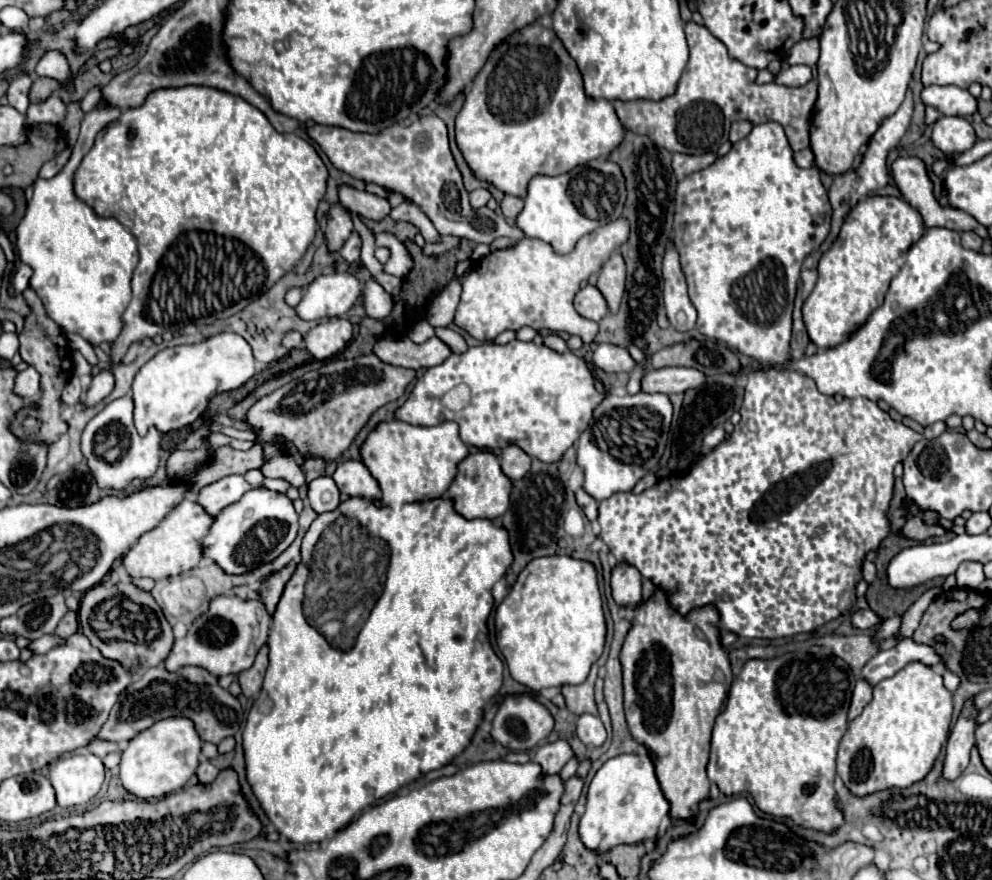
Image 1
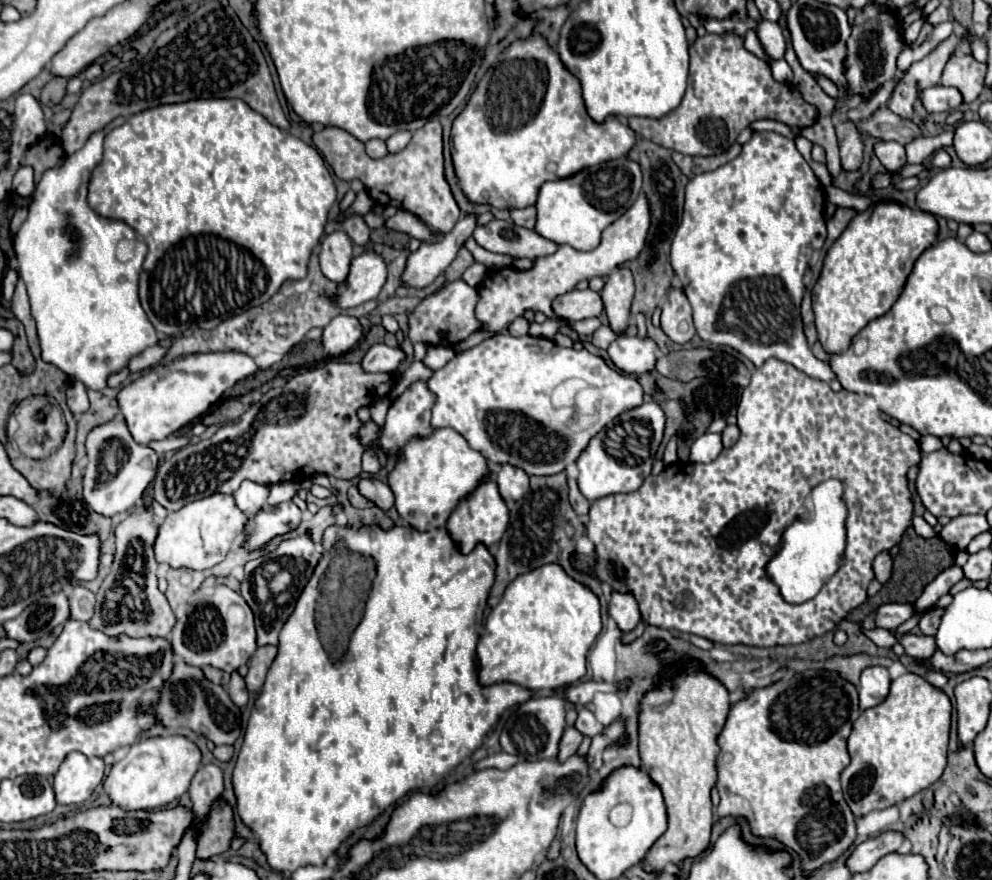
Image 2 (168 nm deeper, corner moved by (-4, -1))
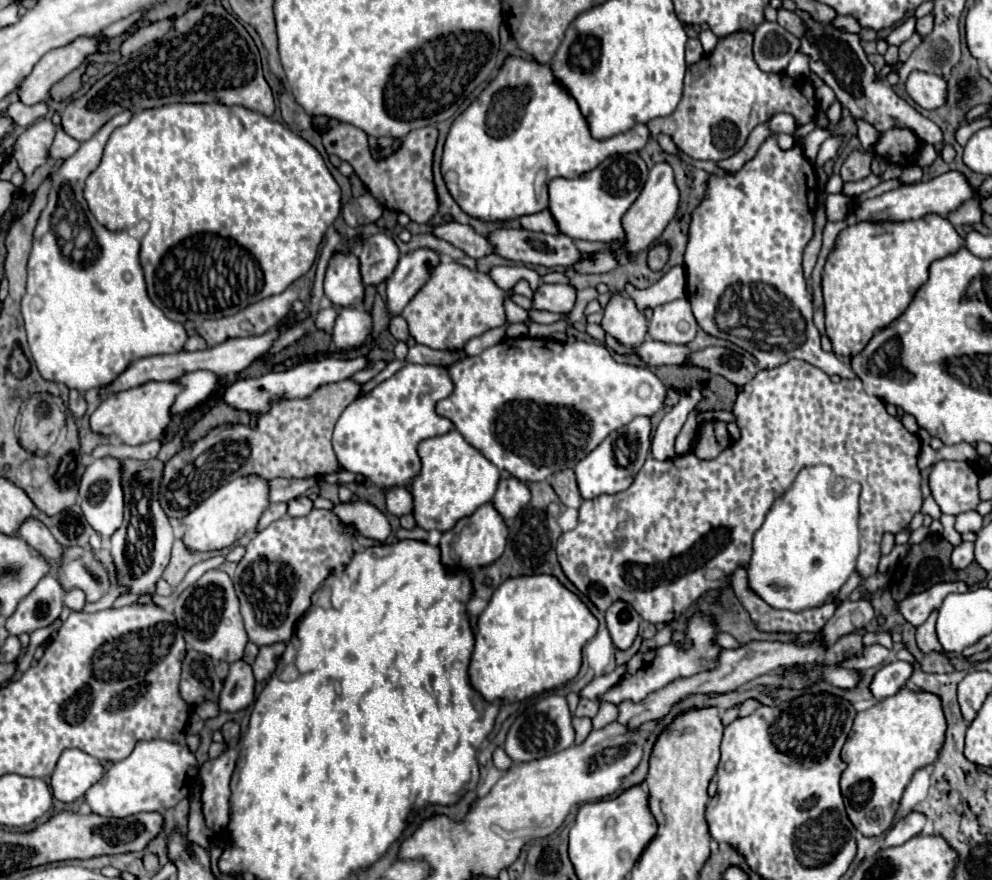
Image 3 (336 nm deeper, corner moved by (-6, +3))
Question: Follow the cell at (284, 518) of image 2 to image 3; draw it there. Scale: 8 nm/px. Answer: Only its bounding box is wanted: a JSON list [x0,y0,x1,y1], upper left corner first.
[288,496,314,516]

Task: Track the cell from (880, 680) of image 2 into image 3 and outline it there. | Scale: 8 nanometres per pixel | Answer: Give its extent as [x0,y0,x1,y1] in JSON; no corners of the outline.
[870,662,914,700]

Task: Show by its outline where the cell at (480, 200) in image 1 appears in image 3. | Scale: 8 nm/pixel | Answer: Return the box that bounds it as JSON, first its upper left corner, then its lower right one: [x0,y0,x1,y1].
[386,248,438,316]

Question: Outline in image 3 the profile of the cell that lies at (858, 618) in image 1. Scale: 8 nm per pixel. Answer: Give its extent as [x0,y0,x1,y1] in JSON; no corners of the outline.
[898,582,968,626]

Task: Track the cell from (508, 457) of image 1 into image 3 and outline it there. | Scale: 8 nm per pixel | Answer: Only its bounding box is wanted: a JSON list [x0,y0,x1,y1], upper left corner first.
[492,478,530,520]

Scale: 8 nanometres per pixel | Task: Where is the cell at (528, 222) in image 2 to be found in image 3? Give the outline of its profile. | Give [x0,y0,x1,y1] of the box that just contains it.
[520,210,560,234]

